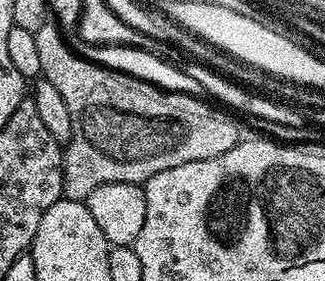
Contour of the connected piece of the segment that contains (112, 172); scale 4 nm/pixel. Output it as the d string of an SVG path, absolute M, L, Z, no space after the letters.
M54 22L41 26L41 30L34 34L41 57L42 79L57 86L61 98L65 98L65 106L69 106L69 122L73 122L71 138L63 148L63 195L66 199L86 201L87 196L93 194L97 186L105 186L105 182L144 185L153 174L161 174L161 170L185 166L185 162L217 158L217 154L225 154L225 150L233 150L233 146L239 143L241 133L235 125L236 117L222 107L198 96L187 96L184 92L169 92L141 78L133 78L88 60L62 40L61 29Z

